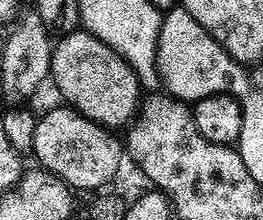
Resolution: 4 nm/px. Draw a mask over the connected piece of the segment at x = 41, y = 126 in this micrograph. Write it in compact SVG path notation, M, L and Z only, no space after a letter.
M70 105L55 107L36 118L33 143L30 150L40 168L79 191L95 191L103 187L119 171L119 162L124 162L125 147L118 134L95 123Z

